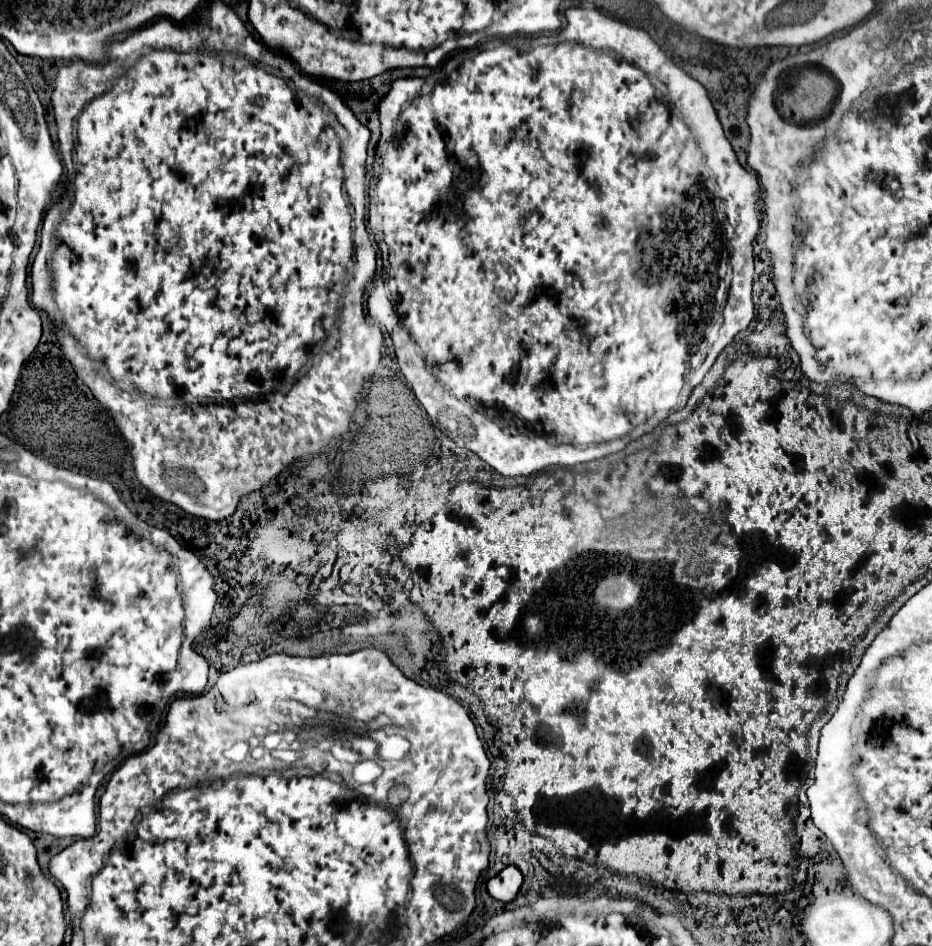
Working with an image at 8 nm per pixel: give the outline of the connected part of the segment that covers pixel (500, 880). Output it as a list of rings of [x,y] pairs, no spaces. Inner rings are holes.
[[[514,865],[504,867],[504,869],[498,873],[498,877],[488,883],[490,895],[492,895],[494,899],[502,901],[502,903],[510,903],[510,901],[516,897],[520,885],[522,885],[522,873],[520,873]]]

